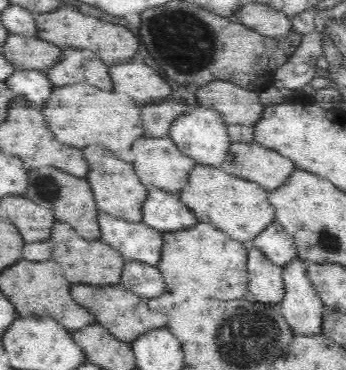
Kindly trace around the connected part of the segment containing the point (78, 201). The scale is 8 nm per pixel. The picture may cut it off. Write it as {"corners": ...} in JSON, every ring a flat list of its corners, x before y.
{"corners":[[51,166,37,168,37,170,33,168,33,170,29,170,29,188,27,188,27,192,23,196,33,200,35,204,41,204,43,208,49,208,49,210,55,212,57,221,67,222,83,238,87,238,90,241,100,238,101,231,98,225,99,212,92,188,87,180,75,178,75,176,67,174,67,172,61,172,61,170,51,168]]}

